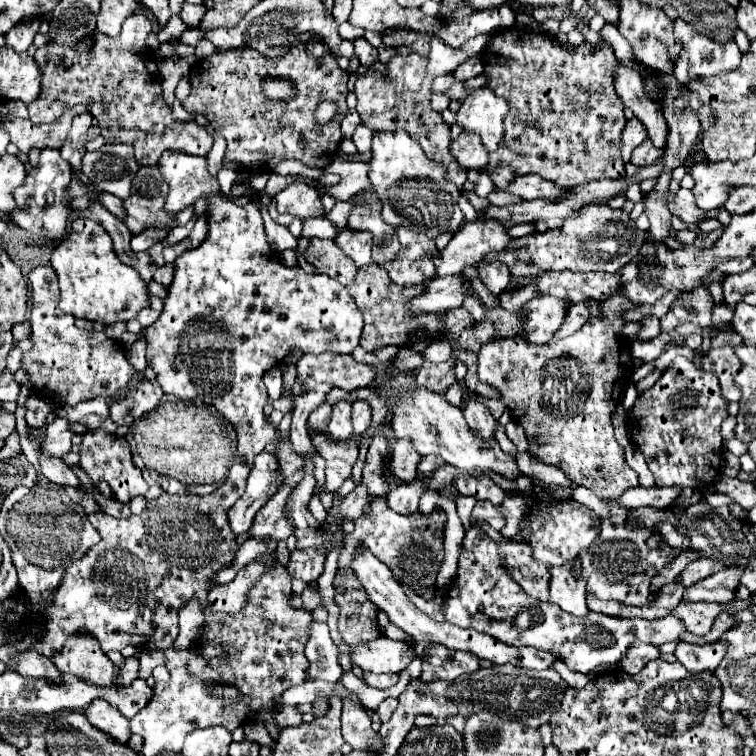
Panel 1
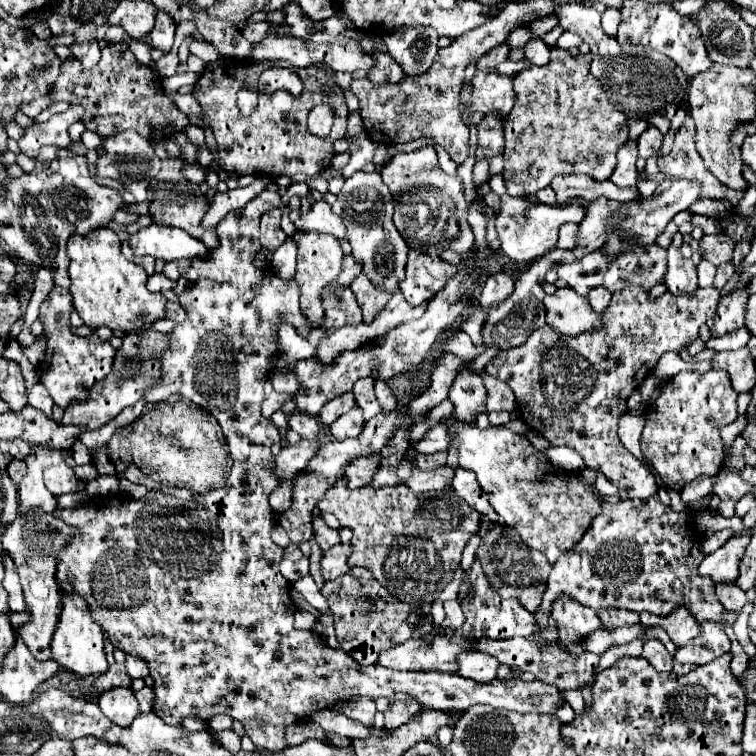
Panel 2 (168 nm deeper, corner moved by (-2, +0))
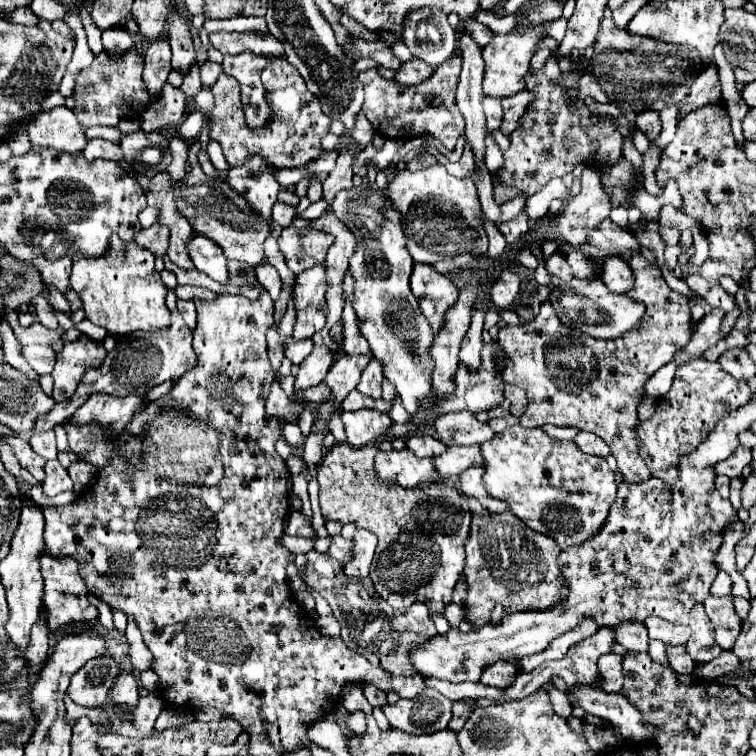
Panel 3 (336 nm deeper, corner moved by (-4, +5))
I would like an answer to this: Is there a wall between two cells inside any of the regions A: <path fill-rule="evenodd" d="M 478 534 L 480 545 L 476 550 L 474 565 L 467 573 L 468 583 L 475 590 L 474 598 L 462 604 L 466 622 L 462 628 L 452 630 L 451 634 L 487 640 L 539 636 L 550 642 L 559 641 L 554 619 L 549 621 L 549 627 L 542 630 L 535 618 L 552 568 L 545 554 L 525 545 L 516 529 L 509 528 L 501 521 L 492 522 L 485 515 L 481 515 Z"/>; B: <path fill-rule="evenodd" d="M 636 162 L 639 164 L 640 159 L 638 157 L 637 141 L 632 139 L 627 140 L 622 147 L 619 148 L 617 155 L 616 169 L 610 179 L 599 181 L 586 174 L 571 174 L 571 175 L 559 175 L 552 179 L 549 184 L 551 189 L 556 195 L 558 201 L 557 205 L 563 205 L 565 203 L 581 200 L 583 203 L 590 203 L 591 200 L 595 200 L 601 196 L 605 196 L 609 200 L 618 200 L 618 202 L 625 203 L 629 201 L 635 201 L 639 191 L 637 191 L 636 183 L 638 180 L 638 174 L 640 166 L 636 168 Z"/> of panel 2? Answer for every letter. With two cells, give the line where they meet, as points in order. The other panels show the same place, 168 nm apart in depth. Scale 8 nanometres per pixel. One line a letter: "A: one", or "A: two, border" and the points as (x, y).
A: two, border (475, 559), (479, 562), (487, 582), (502, 598), (514, 598), (525, 609), (534, 613)
B: two, border (608, 179), (617, 187), (632, 187), (636, 189)

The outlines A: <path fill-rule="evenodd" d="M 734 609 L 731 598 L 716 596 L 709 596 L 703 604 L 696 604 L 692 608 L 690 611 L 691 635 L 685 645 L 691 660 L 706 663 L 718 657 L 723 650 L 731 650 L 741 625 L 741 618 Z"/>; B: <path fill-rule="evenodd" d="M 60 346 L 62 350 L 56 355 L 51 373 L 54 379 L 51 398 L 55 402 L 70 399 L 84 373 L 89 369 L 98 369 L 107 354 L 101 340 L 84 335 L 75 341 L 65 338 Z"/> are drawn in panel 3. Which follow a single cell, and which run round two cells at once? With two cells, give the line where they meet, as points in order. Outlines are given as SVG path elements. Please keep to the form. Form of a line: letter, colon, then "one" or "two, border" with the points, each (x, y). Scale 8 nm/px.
A: two, border (703, 604), (706, 615), (713, 625), (713, 637), (722, 650)
B: one

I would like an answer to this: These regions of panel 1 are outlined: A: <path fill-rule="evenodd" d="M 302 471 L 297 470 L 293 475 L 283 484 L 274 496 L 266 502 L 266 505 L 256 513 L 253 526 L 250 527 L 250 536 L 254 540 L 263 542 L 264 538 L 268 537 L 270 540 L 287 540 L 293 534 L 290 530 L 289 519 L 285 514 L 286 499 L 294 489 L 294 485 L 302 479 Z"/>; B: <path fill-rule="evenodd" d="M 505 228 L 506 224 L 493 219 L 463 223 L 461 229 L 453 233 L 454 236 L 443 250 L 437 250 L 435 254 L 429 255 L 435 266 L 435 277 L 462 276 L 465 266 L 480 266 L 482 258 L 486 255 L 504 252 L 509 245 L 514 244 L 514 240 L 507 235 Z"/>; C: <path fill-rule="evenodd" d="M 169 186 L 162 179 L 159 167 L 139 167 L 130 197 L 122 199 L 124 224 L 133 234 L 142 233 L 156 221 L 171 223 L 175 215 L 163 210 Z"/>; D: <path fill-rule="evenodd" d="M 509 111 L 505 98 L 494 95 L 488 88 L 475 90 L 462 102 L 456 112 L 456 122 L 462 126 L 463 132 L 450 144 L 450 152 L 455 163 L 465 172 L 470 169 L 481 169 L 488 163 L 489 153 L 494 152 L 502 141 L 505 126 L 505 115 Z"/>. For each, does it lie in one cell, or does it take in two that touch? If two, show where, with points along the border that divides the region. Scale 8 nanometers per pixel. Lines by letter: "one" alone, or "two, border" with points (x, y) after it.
A: one
B: one
C: one
D: two, border (463, 132), (475, 133), (480, 138), (483, 147), (489, 152)

